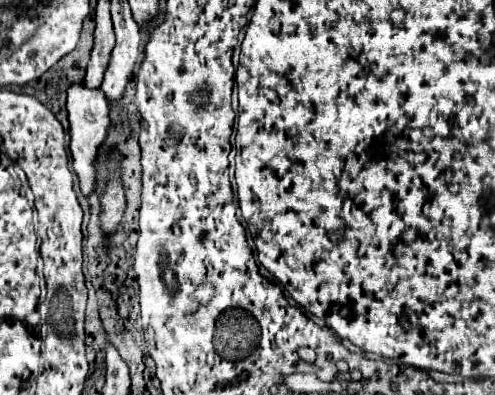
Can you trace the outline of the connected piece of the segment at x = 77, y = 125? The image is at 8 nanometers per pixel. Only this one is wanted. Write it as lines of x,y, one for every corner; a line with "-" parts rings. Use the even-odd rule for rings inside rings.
73,85
69,87
67,93
67,111
69,111
69,123
71,123
71,157
73,157
73,171
79,177
79,187
81,193
89,199
89,195
95,191
95,183
97,183
97,169
95,169
95,161
97,161
97,153
101,149
101,145
107,139
109,127
111,127
111,119
109,119
109,103
105,101
105,95
95,89
85,89
85,85

